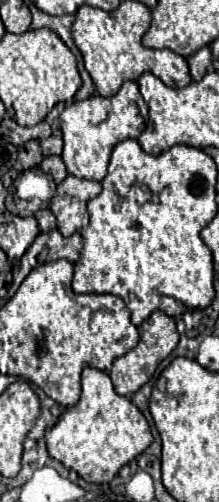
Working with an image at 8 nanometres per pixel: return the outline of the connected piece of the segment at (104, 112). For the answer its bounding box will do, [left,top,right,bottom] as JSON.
[60,81,146,181]

